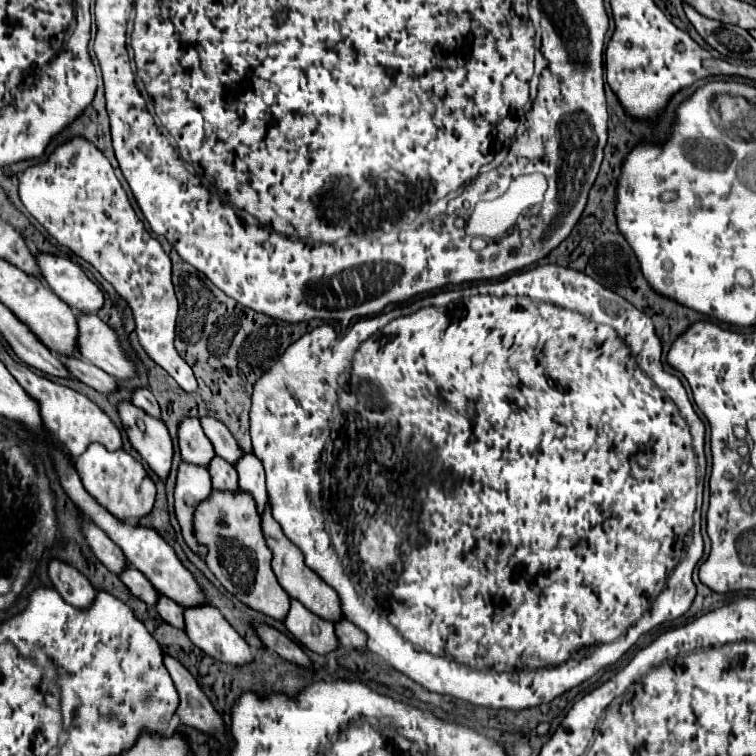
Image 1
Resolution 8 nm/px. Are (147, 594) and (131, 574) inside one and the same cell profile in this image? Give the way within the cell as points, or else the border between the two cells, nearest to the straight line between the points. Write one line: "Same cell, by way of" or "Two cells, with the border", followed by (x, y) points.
Same cell, by way of (142, 583)

